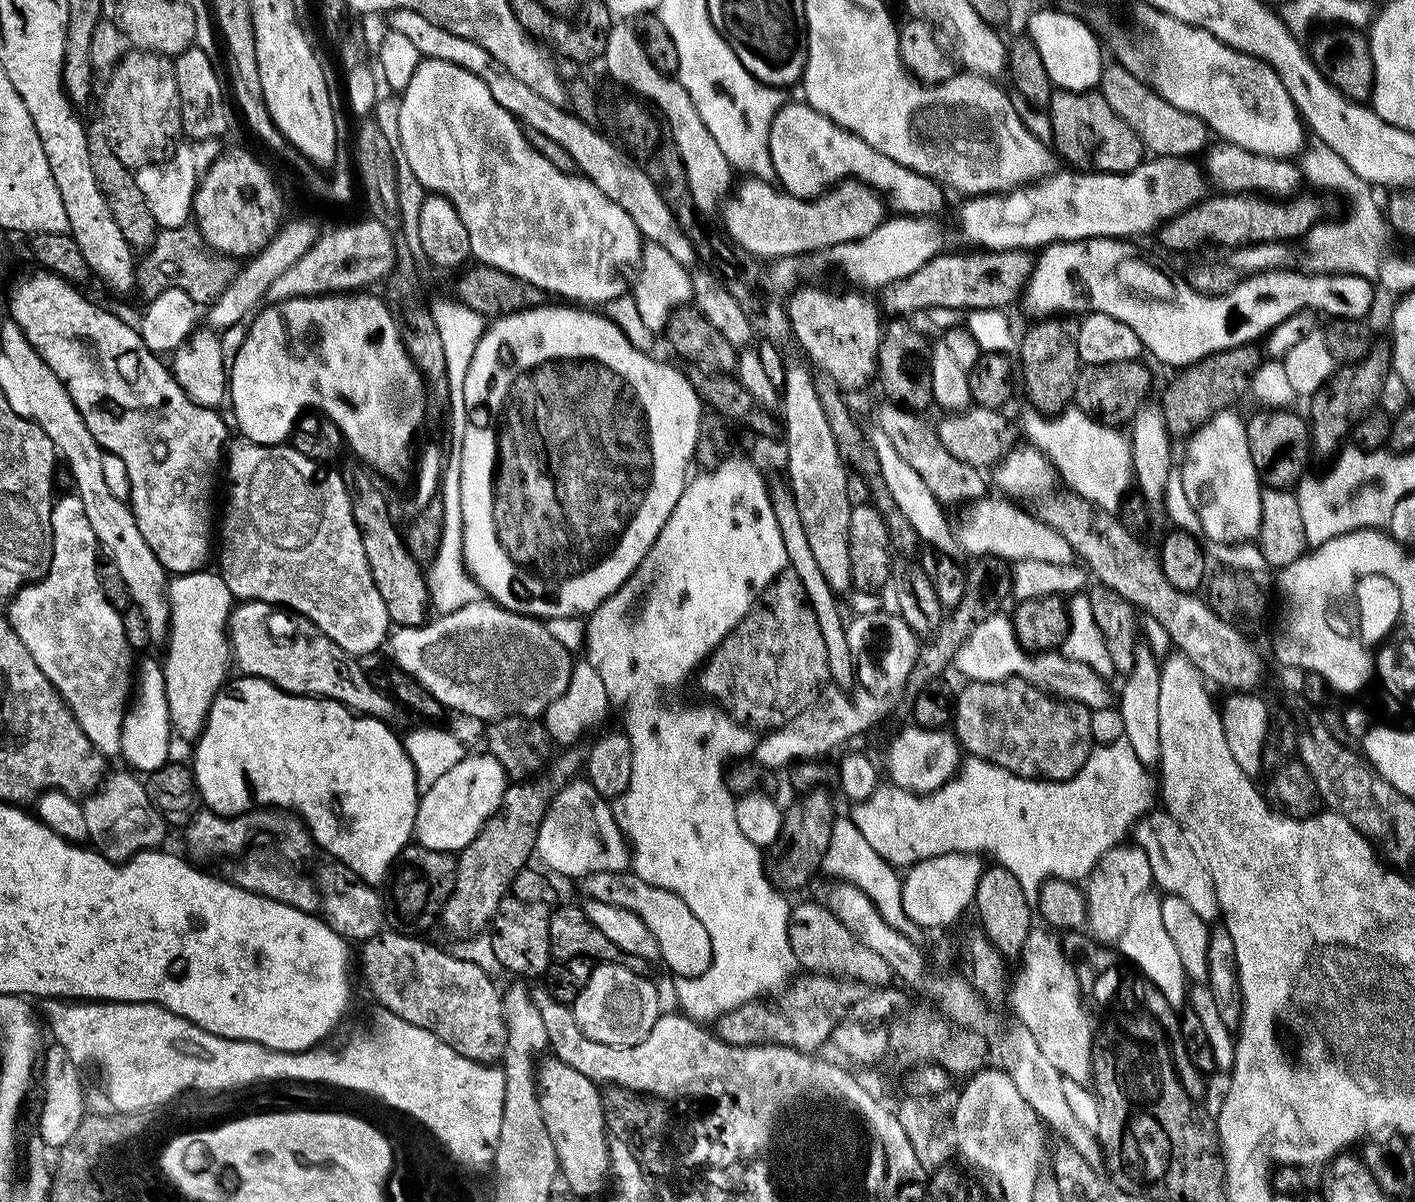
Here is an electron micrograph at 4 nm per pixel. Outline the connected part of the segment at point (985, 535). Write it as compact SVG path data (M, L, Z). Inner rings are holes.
M981 498L960 520L954 535L961 549L965 548L972 556L998 556L1007 562L1029 560L1030 562L1054 562L1071 564L1074 560L1071 544L1061 534L1039 520L1031 511L1023 512L1019 503L1008 498L988 500Z

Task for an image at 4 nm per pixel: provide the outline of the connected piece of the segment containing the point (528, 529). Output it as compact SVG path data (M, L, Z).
M548 302L538 308L525 308L523 312L511 312L509 316L501 316L493 319L485 327L482 338L474 350L474 358L470 358L470 370L466 370L464 406L462 409L462 415L464 415L464 437L458 440L458 448L460 444L458 455L462 462L460 489L462 490L462 550L464 551L464 566L467 568L469 576L480 587L481 593L487 599L491 600L492 603L500 604L511 612L517 612L523 616L543 618L545 621L562 618L563 616L583 617L585 614L591 614L603 600L610 598L623 584L627 584L633 579L632 571L635 568L639 569L643 565L648 551L652 549L652 543L658 538L662 526L666 526L666 518L670 518L670 514L682 494L686 477L689 475L688 463L690 465L693 463L696 454L698 430L700 429L700 421L702 419L702 411L700 412L702 401L696 393L695 386L691 384L683 371L680 373L676 369L676 366L673 366L671 363L662 364L652 361L648 357L648 353L640 352L624 337L622 330L618 330L618 326L614 326L614 322L610 322L607 316L601 314L599 311L585 310L580 306L564 307L568 308L559 308L558 305Z

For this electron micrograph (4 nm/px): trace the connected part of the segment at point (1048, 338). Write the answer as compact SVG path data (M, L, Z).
M1040 318L1021 335L1018 340L1018 353L1020 352L1020 368L1018 364L1018 376L1024 379L1024 392L1033 409L1045 414L1055 414L1064 411L1073 403L1072 391L1076 381L1076 373L1080 371L1080 355L1078 354L1079 323L1072 318Z

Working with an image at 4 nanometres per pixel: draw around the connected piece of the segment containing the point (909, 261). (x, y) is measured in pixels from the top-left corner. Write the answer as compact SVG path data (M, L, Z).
M892 216L882 221L870 235L848 243L838 243L823 251L827 262L838 266L855 287L884 288L898 278L920 269L943 249L942 232L929 216Z

